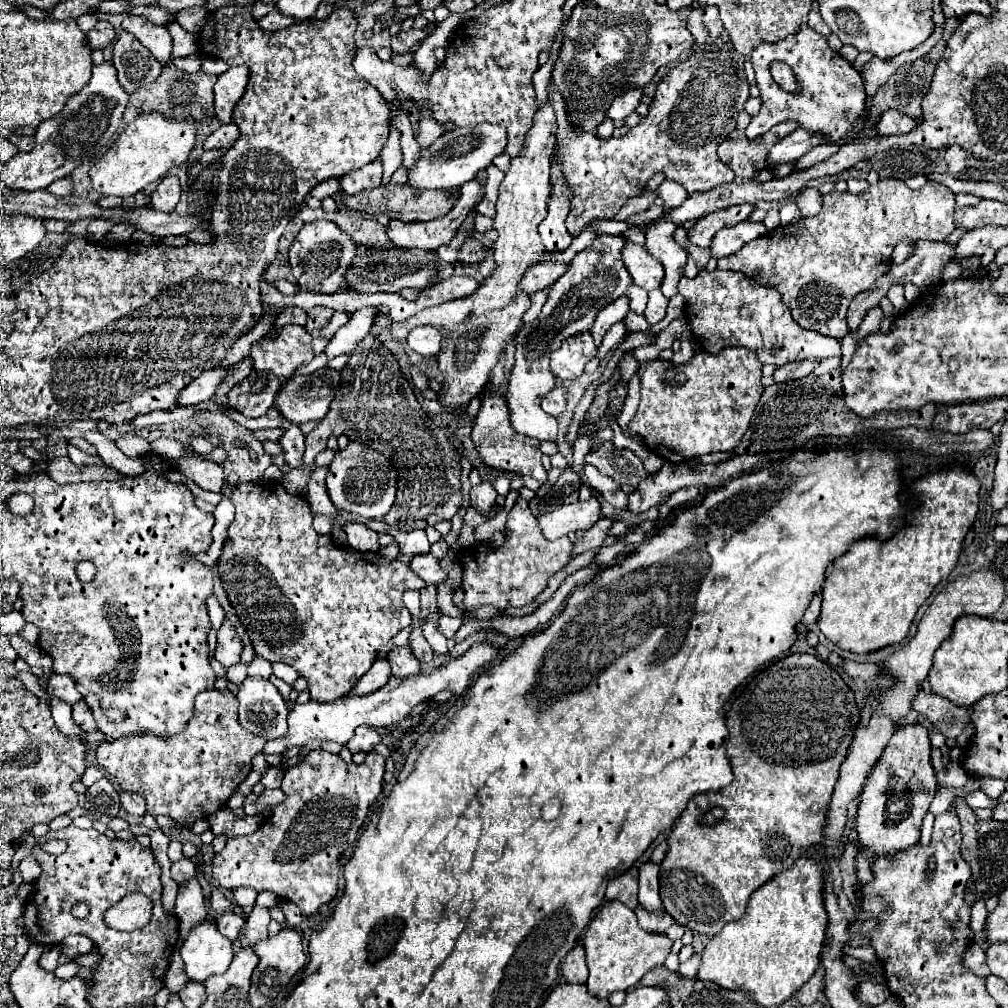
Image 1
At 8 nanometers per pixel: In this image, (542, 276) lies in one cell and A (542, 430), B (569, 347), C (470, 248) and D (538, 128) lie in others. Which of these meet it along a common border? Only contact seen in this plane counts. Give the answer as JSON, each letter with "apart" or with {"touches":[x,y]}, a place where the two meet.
{"A":{"touches":[561,275]},"B":"apart","C":"apart","D":{"touches":[521,275]}}

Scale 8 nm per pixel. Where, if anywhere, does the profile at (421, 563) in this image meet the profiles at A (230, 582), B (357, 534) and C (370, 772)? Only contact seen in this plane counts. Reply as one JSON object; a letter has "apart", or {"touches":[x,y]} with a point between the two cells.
{"A":{"touches":[415,573]},"B":"apart","C":"apart"}

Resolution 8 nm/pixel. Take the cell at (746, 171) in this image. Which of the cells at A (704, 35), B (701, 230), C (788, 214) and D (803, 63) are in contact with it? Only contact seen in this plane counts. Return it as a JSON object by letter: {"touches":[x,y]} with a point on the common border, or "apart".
{"A":{"touches":[718,154]},"B":"apart","C":"apart","D":{"touches":[770,128]}}

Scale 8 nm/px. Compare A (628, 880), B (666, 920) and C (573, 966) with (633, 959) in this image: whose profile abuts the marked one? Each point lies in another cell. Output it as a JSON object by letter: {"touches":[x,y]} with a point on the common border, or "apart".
{"A":{"touches":[622,903]},"B":{"touches":[645,929]},"C":{"touches":[585,960]}}

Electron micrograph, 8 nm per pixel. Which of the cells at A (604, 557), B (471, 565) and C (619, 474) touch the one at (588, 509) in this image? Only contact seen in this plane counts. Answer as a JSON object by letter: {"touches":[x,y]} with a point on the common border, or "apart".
{"A":"apart","B":{"touches":[542,532]},"C":"apart"}

